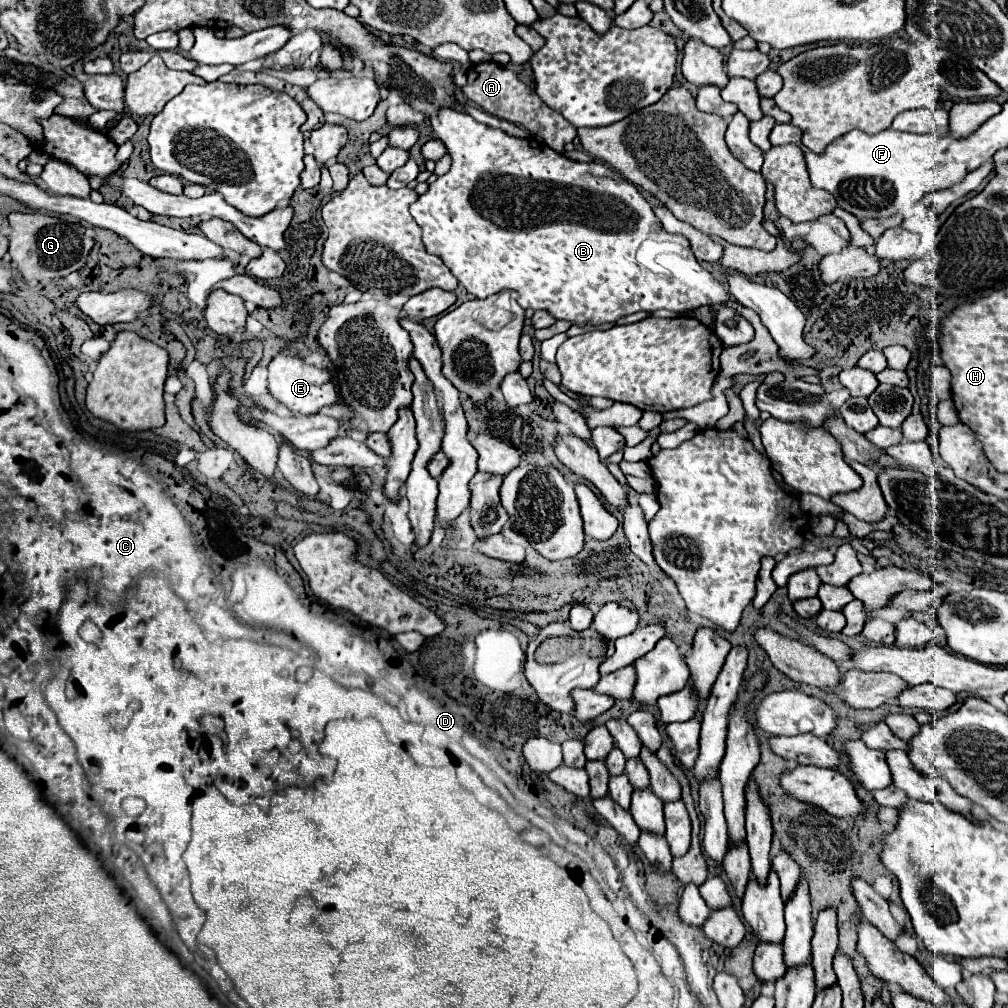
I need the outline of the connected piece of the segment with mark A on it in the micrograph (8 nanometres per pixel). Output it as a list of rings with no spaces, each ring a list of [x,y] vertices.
[[[496,62],[474,64],[468,70],[468,84],[462,88],[462,92],[488,114],[508,120],[512,124],[520,124],[526,130],[530,130],[532,134],[540,136],[544,140],[544,144],[550,146],[552,150],[556,150],[558,154],[564,154],[564,146],[568,142],[572,142],[576,136],[576,128],[570,126],[558,112],[548,108],[538,98],[538,94],[534,92],[534,88],[530,84],[526,84],[516,72],[510,72]]]

